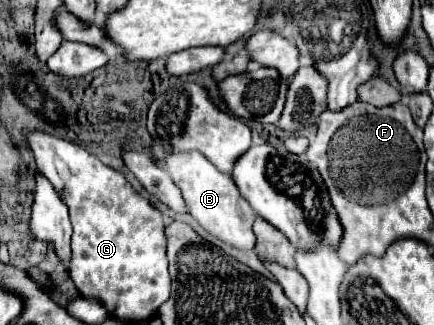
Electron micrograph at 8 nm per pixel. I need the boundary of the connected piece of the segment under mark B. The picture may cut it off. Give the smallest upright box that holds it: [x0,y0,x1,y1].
[159,152,257,250]

